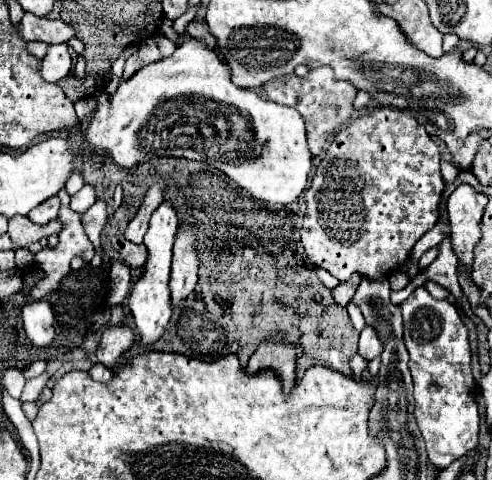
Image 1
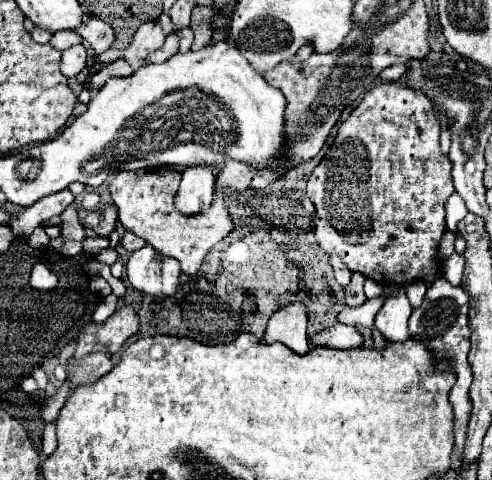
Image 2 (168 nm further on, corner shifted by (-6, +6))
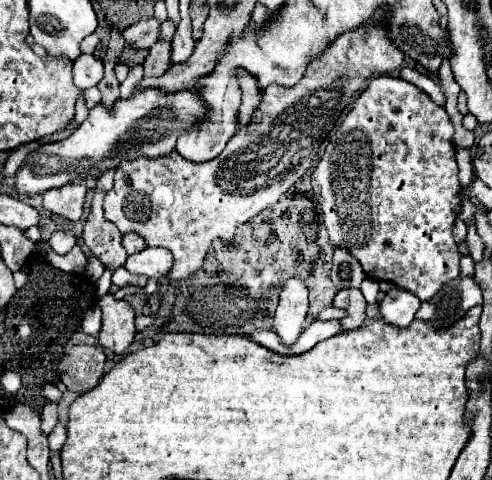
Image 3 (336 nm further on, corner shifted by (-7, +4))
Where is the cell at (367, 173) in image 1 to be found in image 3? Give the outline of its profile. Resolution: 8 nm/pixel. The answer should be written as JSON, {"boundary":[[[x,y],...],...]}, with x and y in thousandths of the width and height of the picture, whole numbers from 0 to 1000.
{"boundary":[[[772,156],[772,160],[756,165],[752,177],[744,181],[744,190],[720,210],[711,235],[703,240],[699,256],[687,265],[683,281],[671,290],[671,298],[659,315],[659,327],[650,331],[650,340],[642,344],[642,352],[634,360],[634,390],[638,390],[638,402],[646,406],[646,423],[654,435],[654,456],[667,477],[671,506],[679,515],[699,515],[711,531],[724,531],[740,569],[752,581],[789,585],[813,602],[829,602],[833,610],[846,610],[854,627],[882,619],[882,610],[890,610],[911,585],[919,585],[935,573],[935,523],[931,523],[927,502],[919,498],[919,469],[935,440],[931,340],[927,340],[927,302],[923,302],[919,285],[923,285],[923,269],[919,269],[919,256],[911,252],[902,223],[886,219],[858,185],[825,173],[821,165],[797,160],[797,156]]]}

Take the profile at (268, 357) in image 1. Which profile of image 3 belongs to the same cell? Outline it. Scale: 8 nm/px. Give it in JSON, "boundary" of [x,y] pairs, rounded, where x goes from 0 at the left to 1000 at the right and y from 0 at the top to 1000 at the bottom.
{"boundary":[[[589,581],[577,590],[569,631],[557,652],[557,690],[573,706],[573,719],[593,723],[614,694],[614,677],[626,652],[626,602],[614,585]]]}

